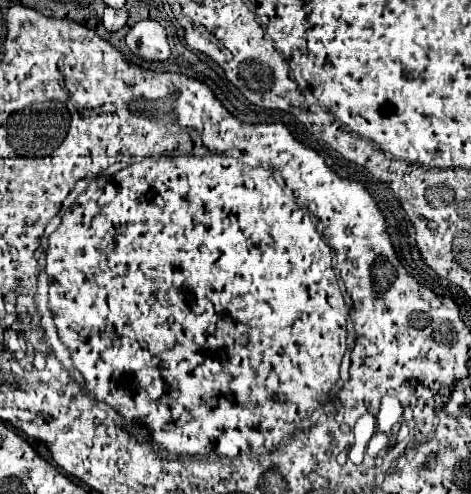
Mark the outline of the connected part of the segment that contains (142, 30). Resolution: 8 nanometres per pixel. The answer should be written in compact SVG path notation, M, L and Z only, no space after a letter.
M155 20L137 22L125 36L125 46L139 62L165 62L171 54L167 32Z

